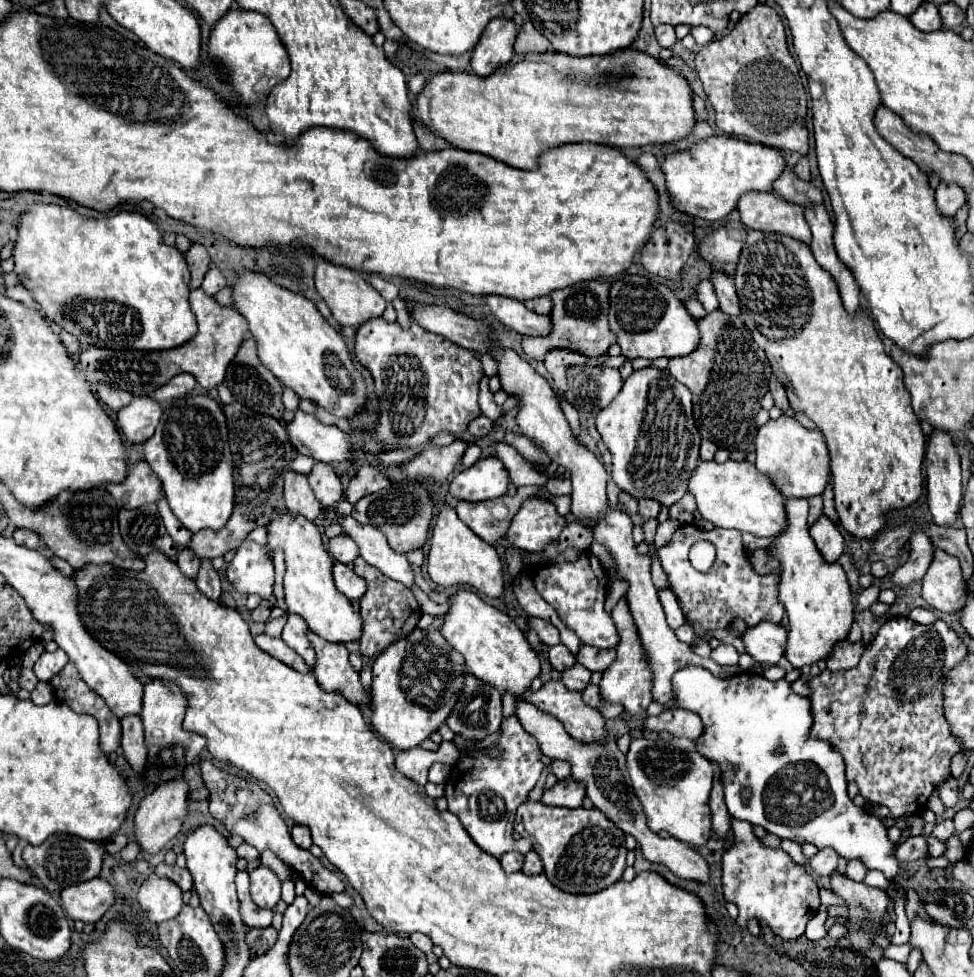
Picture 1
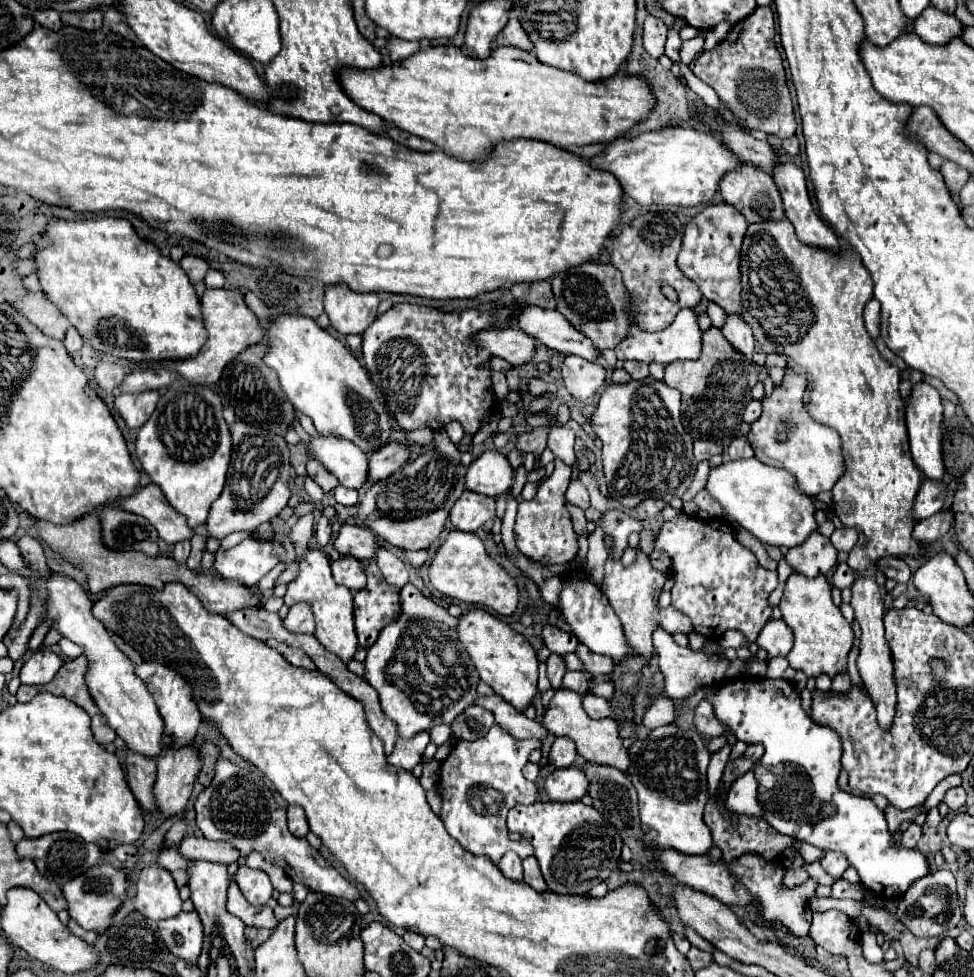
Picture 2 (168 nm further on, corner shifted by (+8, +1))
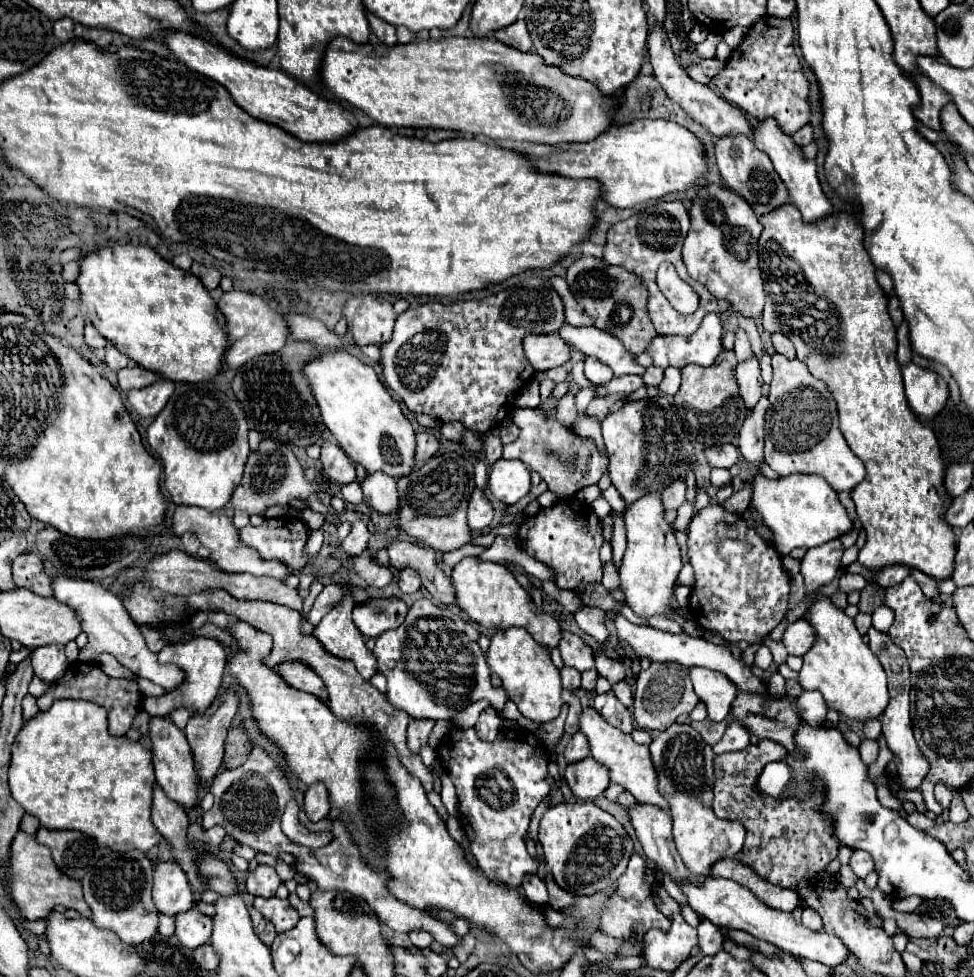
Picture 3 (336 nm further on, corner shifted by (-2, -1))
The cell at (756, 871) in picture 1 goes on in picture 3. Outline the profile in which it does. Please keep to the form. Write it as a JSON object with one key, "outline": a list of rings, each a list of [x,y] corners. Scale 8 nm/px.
{"outline":[[[804,907],[804,911],[802,911],[802,923],[806,927],[810,927],[810,929],[822,929],[820,915],[814,909],[810,909],[810,907]]]}

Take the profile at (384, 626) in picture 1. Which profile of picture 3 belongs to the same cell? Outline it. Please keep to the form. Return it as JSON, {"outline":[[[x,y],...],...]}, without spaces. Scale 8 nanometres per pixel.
{"outline":[[[376,599],[366,605],[354,607],[354,625],[366,637],[378,637],[388,629],[396,629],[404,623],[408,607],[400,599]]]}

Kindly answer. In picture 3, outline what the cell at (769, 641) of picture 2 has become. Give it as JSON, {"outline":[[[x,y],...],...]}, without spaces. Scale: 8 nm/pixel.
{"outline":[[[800,619],[792,625],[788,625],[782,641],[784,641],[790,655],[804,655],[816,643],[816,631],[806,619]]]}

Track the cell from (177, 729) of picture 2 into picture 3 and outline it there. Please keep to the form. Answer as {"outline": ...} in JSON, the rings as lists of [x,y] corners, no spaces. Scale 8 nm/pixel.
{"outline":[[[190,637],[190,639],[182,639],[178,645],[166,645],[160,653],[158,653],[160,663],[176,663],[180,669],[184,669],[186,673],[186,683],[180,685],[180,689],[170,691],[162,697],[148,697],[144,699],[144,711],[156,711],[156,715],[166,715],[172,713],[174,707],[186,707],[188,711],[196,713],[196,711],[204,711],[214,697],[220,691],[220,683],[222,683],[222,675],[224,675],[224,667],[226,667],[226,649],[216,641],[216,639],[208,639],[208,637]]]}

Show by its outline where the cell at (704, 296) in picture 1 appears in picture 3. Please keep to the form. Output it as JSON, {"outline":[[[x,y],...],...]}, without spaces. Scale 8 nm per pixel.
{"outline":[[[738,327],[738,331],[736,331],[736,347],[734,347],[734,353],[736,353],[736,359],[738,359],[740,363],[742,363],[742,361],[748,361],[748,359],[754,355],[754,351],[752,351],[752,347],[750,347],[750,341],[748,341],[744,329],[740,329],[740,327]]]}

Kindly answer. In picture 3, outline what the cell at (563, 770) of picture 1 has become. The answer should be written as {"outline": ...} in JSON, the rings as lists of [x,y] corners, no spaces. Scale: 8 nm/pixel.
{"outline":[[[576,733],[570,743],[566,745],[566,751],[564,751],[564,757],[568,763],[574,763],[574,761],[580,761],[580,759],[586,759],[590,755],[590,745],[588,745],[588,739],[584,737],[584,733]]]}

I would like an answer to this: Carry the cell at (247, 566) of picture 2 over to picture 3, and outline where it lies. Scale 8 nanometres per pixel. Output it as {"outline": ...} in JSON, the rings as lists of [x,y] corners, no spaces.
{"outline":[[[276,517],[264,519],[260,527],[246,525],[240,529],[240,537],[246,545],[254,547],[264,559],[280,559],[292,569],[300,571],[308,563],[306,541],[308,527],[298,517]]]}

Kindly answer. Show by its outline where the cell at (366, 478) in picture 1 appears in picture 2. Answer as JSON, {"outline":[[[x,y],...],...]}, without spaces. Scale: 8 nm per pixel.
{"outline":[[[388,443],[368,455],[368,481],[380,481],[398,471],[408,459],[408,447],[402,443]]]}

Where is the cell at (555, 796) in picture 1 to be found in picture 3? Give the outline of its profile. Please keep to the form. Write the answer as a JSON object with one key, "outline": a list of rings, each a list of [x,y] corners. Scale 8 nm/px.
{"outline":[[[586,757],[566,767],[564,779],[576,797],[594,799],[606,791],[610,783],[610,773],[602,763]]]}

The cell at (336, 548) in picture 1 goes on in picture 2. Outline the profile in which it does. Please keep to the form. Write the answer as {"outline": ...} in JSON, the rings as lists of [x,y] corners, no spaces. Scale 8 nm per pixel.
{"outline":[[[342,525],[336,539],[332,541],[332,547],[340,555],[352,555],[360,561],[370,561],[374,557],[374,547],[378,547],[378,541],[372,531],[366,531],[366,527]]]}

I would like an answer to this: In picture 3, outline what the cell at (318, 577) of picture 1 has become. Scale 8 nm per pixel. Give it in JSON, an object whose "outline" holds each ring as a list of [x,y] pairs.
{"outline":[[[344,597],[340,605],[336,605],[326,617],[322,617],[312,635],[318,639],[326,653],[336,655],[338,659],[352,661],[358,673],[366,681],[370,681],[372,675],[378,671],[378,665],[374,653],[366,649],[362,633],[352,623],[352,609],[352,597]]]}

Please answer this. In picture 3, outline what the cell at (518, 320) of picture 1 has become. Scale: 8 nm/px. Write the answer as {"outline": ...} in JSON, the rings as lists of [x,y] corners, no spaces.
{"outline":[[[566,323],[564,329],[560,329],[560,337],[564,337],[564,341],[568,341],[568,345],[572,345],[576,351],[582,351],[584,355],[596,355],[600,361],[612,367],[616,377],[644,375],[646,371],[642,365],[638,365],[636,355],[626,351],[624,343],[618,341],[618,337],[612,333],[600,331],[596,327],[576,329]]]}

